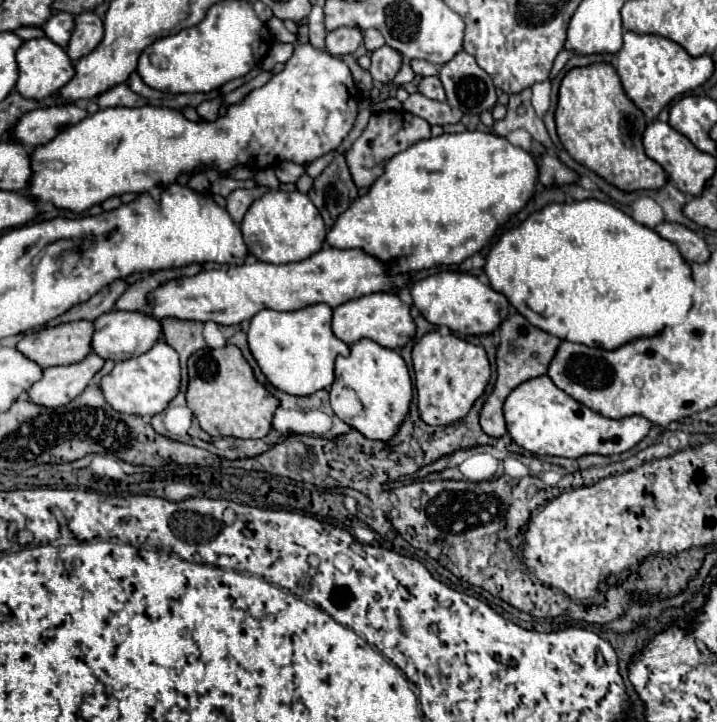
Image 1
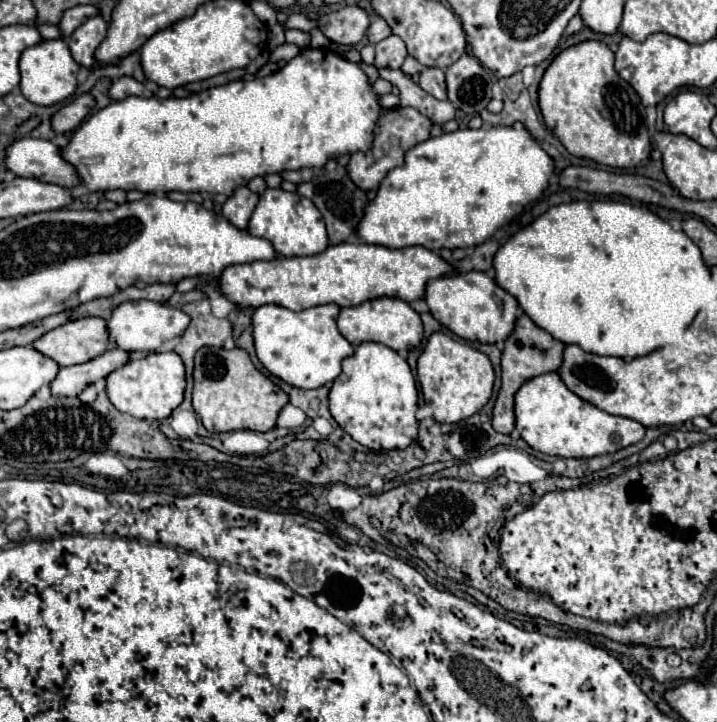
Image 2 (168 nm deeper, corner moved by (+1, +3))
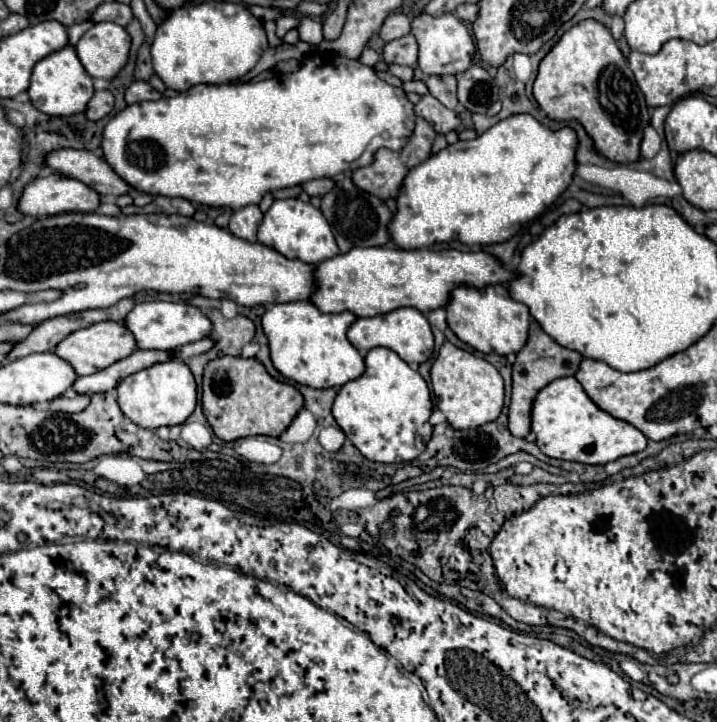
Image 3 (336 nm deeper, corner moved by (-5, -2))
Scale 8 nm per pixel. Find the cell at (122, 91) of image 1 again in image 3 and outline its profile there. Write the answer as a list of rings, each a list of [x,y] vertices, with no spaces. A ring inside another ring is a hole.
[[[137,80],[133,82],[127,92],[125,92],[125,102],[127,104],[135,104],[135,102],[143,102],[143,100],[159,100],[161,94],[155,92],[149,82],[143,82],[143,80]]]

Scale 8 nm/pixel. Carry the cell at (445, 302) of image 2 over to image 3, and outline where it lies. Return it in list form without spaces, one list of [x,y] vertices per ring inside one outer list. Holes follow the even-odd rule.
[[[489,284],[485,288],[457,286],[449,294],[445,312],[447,312],[447,324],[455,332],[455,336],[483,354],[507,356],[509,352],[519,352],[527,342],[529,310],[523,302],[513,300],[507,288],[505,286],[501,288],[501,284],[495,286]]]

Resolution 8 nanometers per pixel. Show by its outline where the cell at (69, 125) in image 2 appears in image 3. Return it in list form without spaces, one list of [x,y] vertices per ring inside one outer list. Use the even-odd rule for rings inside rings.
[[[109,90],[95,92],[95,96],[87,104],[85,118],[87,120],[99,120],[99,118],[107,116],[111,112],[111,108],[113,108],[113,94]]]

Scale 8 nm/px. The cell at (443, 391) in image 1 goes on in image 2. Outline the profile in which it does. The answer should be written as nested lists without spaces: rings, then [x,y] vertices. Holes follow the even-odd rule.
[[[441,331],[429,337],[425,351],[417,361],[417,375],[423,399],[433,409],[433,419],[439,423],[457,423],[481,411],[491,399],[495,385],[495,373],[487,355]]]

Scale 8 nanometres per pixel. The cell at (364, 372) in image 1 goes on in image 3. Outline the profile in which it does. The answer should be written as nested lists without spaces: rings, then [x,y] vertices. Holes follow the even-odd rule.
[[[373,348],[365,356],[365,372],[341,386],[333,416],[353,446],[369,460],[401,464],[417,458],[431,438],[431,394],[417,370],[389,348]]]

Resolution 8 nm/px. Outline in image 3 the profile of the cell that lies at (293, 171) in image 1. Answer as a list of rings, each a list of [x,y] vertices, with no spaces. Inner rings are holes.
[[[319,178],[319,180],[309,180],[305,184],[301,184],[301,188],[309,194],[309,196],[323,196],[333,188],[333,180],[329,178]]]

